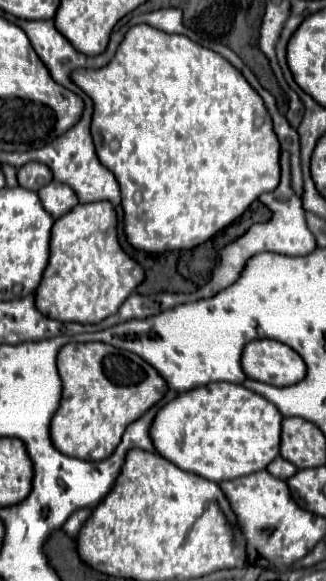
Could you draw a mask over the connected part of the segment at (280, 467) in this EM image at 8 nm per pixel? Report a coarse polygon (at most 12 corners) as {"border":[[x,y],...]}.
{"border":[[281,456],[267,466],[267,472],[289,480],[297,472],[291,462]]}

